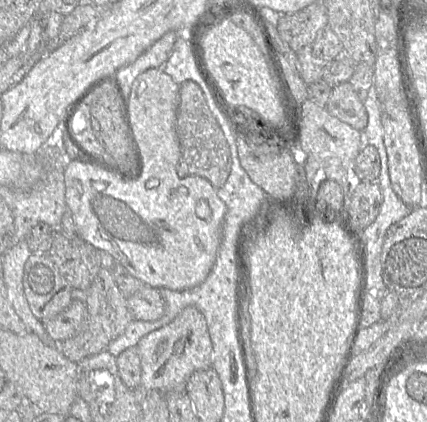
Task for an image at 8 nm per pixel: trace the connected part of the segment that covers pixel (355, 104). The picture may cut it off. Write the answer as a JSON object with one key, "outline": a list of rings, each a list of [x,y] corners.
{"outline":[[[348,81],[332,88],[325,108],[332,116],[358,131],[363,131],[367,125],[364,104]]]}

